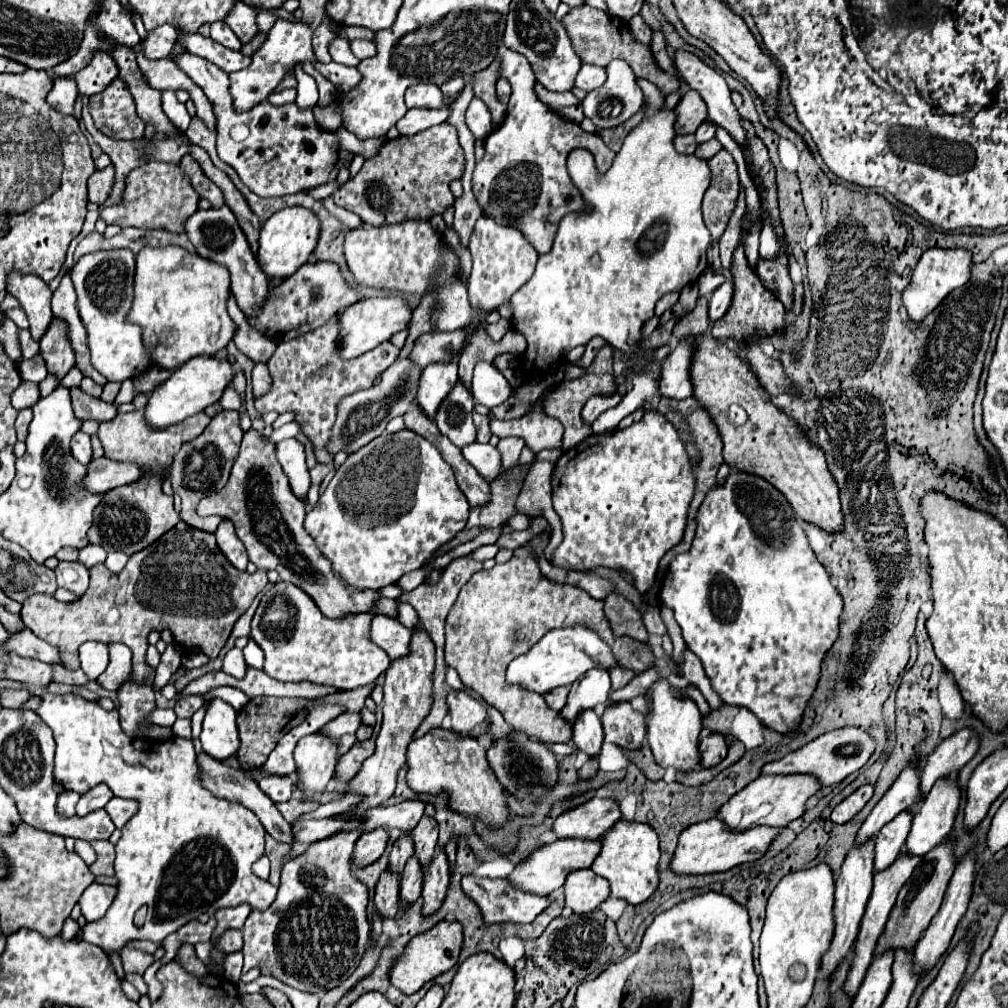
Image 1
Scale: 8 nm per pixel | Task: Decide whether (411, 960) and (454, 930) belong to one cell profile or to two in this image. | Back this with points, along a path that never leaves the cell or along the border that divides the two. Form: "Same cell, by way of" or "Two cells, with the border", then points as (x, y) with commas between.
Same cell, by way of (432, 947)

